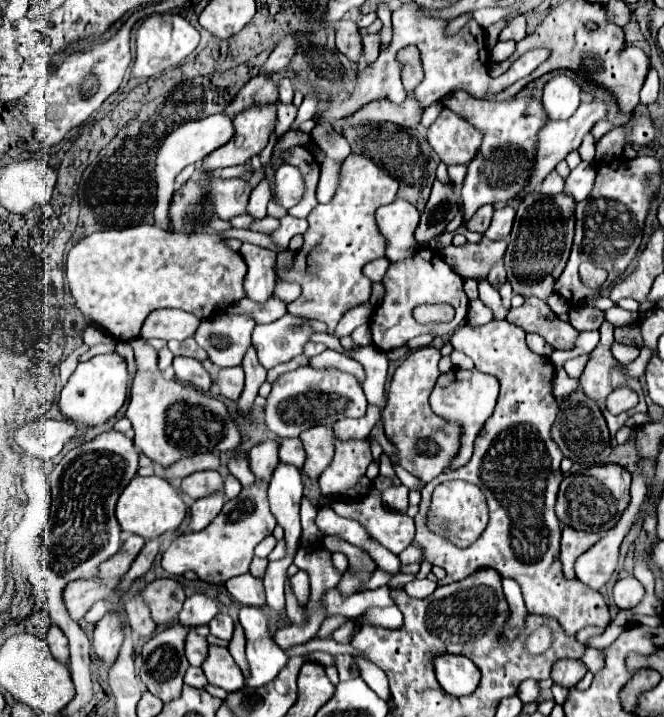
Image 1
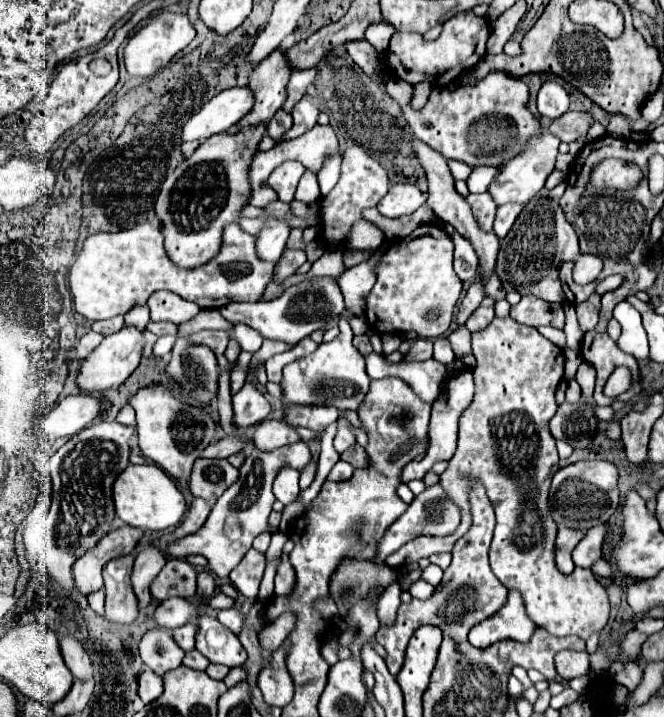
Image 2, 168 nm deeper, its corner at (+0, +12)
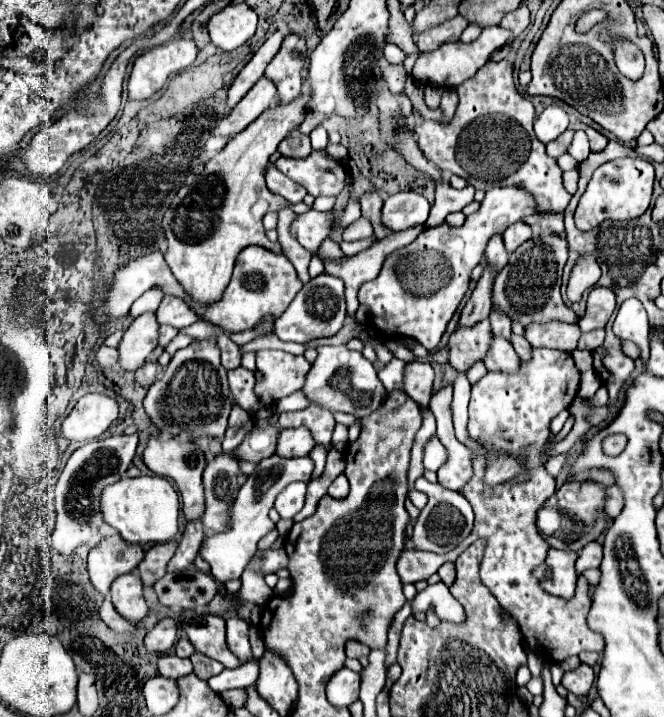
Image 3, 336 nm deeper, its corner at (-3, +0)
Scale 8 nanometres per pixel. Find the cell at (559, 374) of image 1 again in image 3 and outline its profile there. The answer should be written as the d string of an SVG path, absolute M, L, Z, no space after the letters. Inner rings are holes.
M588 370L582 374L582 380L580 380L580 388L578 388L578 396L580 398L592 398L594 392L602 386L600 378L596 376L594 370Z

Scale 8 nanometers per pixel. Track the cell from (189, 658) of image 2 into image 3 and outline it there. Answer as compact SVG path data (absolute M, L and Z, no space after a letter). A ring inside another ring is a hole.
M194 654L190 660L192 660L192 666L194 666L194 674L200 680L208 680L208 678L212 678L212 676L216 676L224 670L224 666L220 666L220 662L210 660L204 654Z

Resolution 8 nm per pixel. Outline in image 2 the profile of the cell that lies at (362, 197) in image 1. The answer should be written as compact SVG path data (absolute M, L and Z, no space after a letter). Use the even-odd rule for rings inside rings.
M349 144L343 154L343 166L341 166L341 176L339 176L337 186L319 200L321 218L323 218L323 236L321 238L325 240L329 236L329 240L325 240L325 246L337 246L339 242L343 242L349 228L353 226L353 222L357 222L361 218L361 212L365 208L377 206L379 200L387 194L387 190L389 190L389 178L387 178L387 172L383 170L383 166L379 162L375 162L357 144Z

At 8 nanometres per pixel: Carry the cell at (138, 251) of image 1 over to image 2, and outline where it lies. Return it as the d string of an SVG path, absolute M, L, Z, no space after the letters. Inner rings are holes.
M149 222L135 224L133 228L115 234L91 234L69 270L75 310L89 320L107 320L125 314L133 304L147 302L157 290L175 292L203 310L221 308L229 302L259 302L273 278L275 264L263 262L257 256L255 242L257 238L253 234L243 232L237 224L229 224L217 258L195 270L183 270L169 260L163 248L161 230Z

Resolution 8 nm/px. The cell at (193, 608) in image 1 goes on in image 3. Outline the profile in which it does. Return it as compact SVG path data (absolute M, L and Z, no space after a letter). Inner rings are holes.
M164 618L160 620L152 630L148 630L144 644L148 648L148 652L168 652L174 644L176 644L176 634L178 634L178 626L174 618Z

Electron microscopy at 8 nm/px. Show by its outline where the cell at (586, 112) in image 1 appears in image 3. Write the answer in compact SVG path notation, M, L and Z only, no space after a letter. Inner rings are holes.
M516 186L492 188L486 192L480 210L468 216L462 228L450 228L448 224L426 228L412 244L392 252L386 258L378 278L360 286L358 300L370 308L370 326L384 338L406 336L418 340L426 350L434 350L470 286L470 270L480 264L490 236L502 234L510 224L534 212L536 198L528 190ZM434 270L446 270L446 286L434 290L432 294L416 294L416 290L428 290L422 288L422 282L434 282Z

